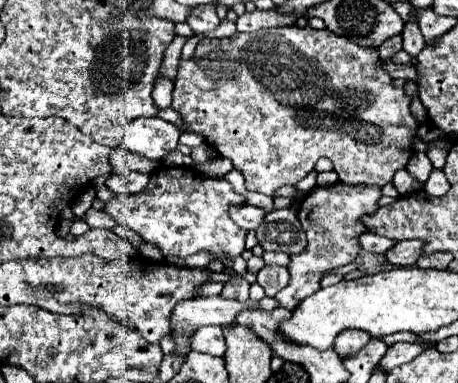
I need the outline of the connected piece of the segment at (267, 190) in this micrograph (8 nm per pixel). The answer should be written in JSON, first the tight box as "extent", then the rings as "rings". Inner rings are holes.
{"extent":[172,27,418,195],"rings":[[[274,27],[274,29],[260,29],[254,33],[234,33],[232,37],[224,39],[204,39],[198,43],[194,55],[188,61],[180,61],[178,75],[174,79],[174,99],[172,99],[172,109],[180,113],[182,117],[182,127],[180,131],[190,131],[202,135],[222,157],[228,157],[238,171],[244,173],[246,177],[246,189],[272,195],[276,189],[284,185],[294,185],[300,179],[304,179],[312,169],[314,163],[320,157],[328,157],[334,163],[334,171],[338,173],[340,181],[346,185],[380,185],[384,187],[386,183],[392,181],[394,173],[398,169],[404,169],[408,165],[408,159],[412,157],[412,139],[418,129],[418,121],[414,119],[410,111],[412,99],[406,95],[402,87],[392,85],[392,77],[384,71],[382,59],[376,49],[364,49],[340,35],[334,35],[332,31],[324,29],[312,29],[312,27]]]}

